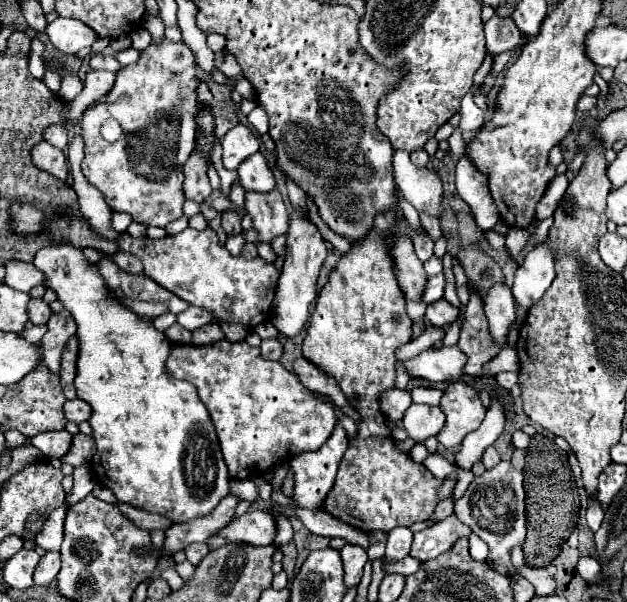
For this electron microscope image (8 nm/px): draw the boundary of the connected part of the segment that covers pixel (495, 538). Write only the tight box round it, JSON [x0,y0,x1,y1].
[455,461,527,577]

